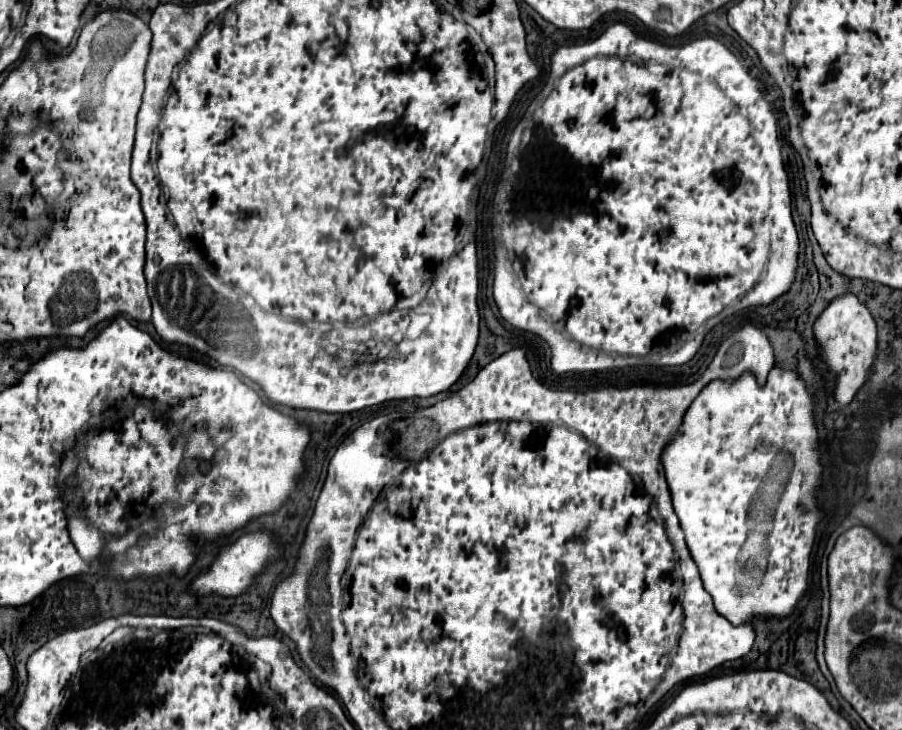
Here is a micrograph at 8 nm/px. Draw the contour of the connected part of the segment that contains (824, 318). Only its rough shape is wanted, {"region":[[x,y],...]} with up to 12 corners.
{"region":[[853,294],[812,325],[818,357],[848,405],[876,353],[876,323]]}

